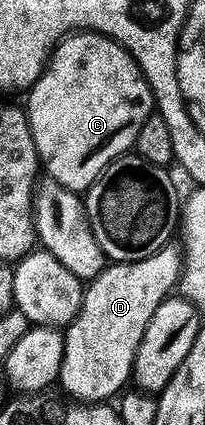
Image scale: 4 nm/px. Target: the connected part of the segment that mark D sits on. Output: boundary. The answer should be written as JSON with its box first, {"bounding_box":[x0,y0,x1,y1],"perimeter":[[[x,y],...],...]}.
{"bounding_box":[58,244,181,402],"perimeter":[[[167,244],[144,260],[107,265],[85,283],[79,312],[64,330],[64,360],[58,373],[60,386],[71,399],[106,402],[131,381],[134,354],[140,348],[144,328],[158,305],[171,297],[181,274],[181,249]]]}

